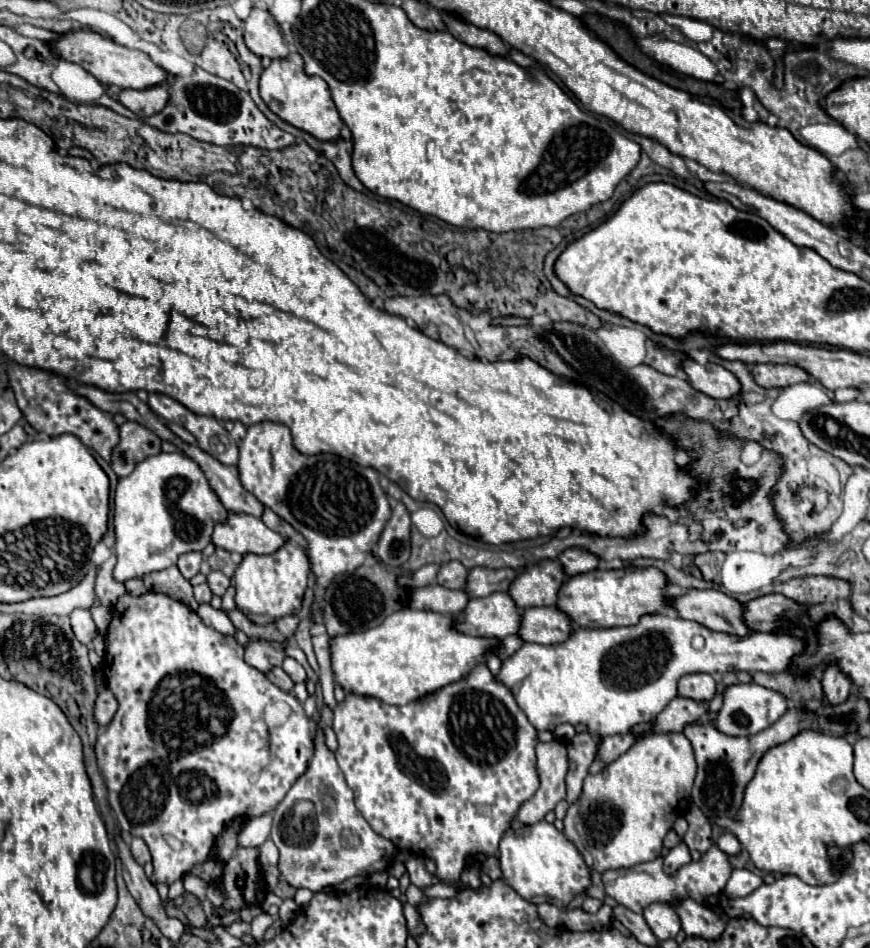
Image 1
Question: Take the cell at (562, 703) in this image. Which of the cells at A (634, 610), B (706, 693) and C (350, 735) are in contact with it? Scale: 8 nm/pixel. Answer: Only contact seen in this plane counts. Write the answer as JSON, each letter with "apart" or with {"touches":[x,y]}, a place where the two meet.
{"A":{"touches":[620,625]},"B":{"touches":[692,673]},"C":{"touches":[516,702]}}

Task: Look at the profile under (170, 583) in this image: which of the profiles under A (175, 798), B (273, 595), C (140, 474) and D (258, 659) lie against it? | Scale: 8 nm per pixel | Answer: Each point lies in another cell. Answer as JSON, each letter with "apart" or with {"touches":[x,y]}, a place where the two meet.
{"A":{"touches":[172,598]},"B":"apart","C":{"touches":[158,570]},"D":"apart"}

